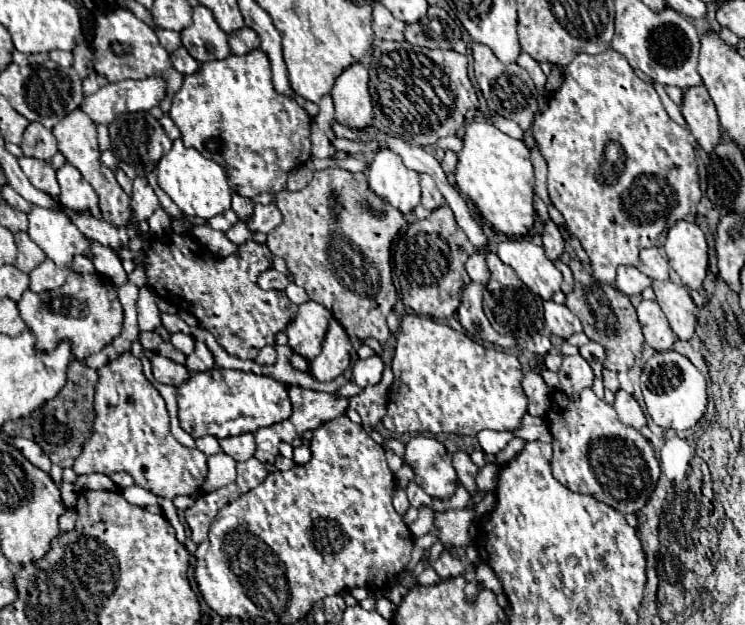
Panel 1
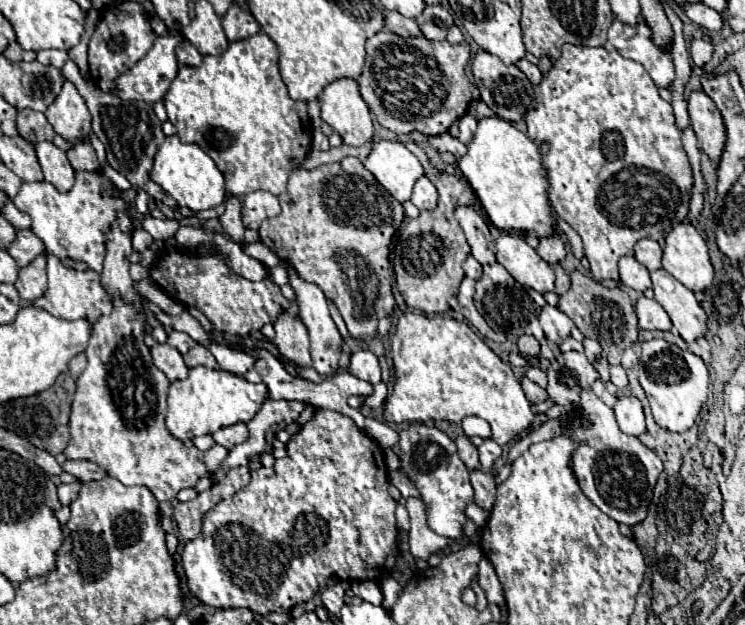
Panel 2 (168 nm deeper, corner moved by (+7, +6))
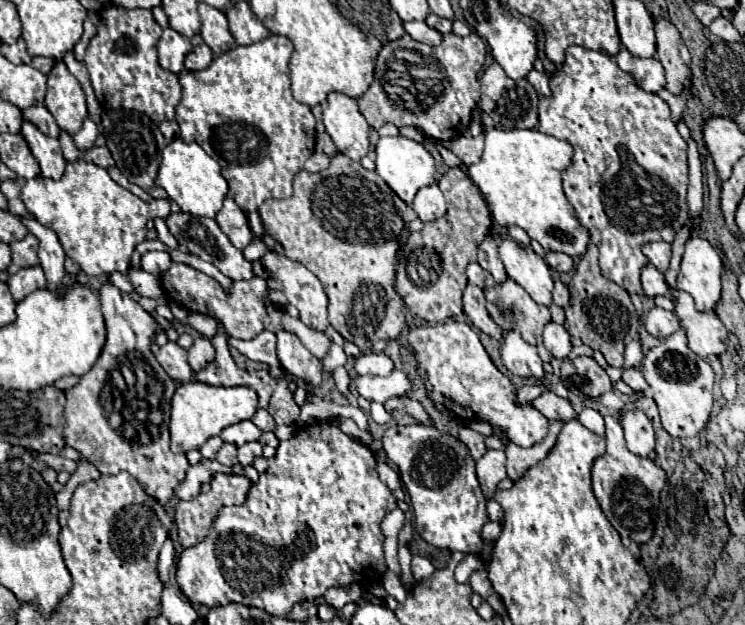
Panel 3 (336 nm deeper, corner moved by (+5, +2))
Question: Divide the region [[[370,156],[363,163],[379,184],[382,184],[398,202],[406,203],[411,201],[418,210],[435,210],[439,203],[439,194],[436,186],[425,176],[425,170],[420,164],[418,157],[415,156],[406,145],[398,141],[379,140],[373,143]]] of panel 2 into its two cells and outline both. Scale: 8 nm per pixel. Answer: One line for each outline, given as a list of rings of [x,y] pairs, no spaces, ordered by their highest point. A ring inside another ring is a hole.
[[[392,140],[376,141],[371,150],[364,167],[398,202],[411,201],[416,180],[425,175],[418,157],[406,145]]]
[[[423,175],[416,180],[411,197],[411,204],[414,204],[418,210],[435,210],[439,203],[439,194],[436,186],[430,182],[430,179]]]

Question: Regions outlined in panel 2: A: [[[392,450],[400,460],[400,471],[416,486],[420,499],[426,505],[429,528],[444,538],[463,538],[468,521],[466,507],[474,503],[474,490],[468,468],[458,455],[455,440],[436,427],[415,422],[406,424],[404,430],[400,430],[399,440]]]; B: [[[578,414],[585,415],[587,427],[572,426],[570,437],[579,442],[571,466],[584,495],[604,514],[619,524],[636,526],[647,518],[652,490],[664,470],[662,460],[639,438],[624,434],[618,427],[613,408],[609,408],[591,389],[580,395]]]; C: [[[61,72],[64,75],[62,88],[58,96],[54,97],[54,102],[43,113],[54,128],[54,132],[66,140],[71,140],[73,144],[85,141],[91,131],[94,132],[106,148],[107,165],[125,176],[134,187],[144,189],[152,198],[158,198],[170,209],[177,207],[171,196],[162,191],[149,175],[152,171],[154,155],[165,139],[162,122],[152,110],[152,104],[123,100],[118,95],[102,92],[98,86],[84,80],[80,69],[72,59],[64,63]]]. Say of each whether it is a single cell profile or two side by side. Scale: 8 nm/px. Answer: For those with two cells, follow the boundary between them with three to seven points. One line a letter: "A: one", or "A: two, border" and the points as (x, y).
A: one
B: one
C: two, border (64, 79), (69, 79), (73, 83), (85, 102), (91, 118), (91, 130)

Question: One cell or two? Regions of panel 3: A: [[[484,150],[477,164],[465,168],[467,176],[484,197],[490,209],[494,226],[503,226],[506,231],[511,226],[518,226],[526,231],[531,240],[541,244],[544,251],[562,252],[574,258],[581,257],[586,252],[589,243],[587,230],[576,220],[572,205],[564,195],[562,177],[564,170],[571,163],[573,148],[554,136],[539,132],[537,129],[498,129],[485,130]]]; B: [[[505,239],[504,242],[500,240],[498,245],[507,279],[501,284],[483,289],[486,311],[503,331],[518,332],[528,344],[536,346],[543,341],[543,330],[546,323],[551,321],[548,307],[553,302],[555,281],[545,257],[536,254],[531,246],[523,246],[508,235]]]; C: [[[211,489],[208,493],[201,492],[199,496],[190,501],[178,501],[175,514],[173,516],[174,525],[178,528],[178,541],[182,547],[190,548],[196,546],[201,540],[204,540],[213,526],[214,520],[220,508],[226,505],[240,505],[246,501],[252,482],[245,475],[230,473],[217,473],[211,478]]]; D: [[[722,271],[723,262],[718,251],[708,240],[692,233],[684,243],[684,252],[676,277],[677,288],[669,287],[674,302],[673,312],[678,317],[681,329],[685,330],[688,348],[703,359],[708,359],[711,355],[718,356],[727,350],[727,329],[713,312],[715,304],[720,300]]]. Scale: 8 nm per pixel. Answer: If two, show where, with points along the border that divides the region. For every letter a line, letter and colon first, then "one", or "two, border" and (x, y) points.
A: one
B: two, border (507, 277), (513, 279), (536, 302), (542, 303), (547, 307)
C: one
D: two, border (676, 288), (683, 289), (693, 299), (697, 309), (712, 311)

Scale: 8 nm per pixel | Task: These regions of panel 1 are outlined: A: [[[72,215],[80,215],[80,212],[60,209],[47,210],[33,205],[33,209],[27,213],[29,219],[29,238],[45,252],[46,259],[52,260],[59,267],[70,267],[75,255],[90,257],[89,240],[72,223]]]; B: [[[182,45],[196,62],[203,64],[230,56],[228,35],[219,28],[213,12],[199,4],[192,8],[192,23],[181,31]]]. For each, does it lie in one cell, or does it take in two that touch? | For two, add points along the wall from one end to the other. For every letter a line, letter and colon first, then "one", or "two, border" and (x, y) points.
A: one
B: one

